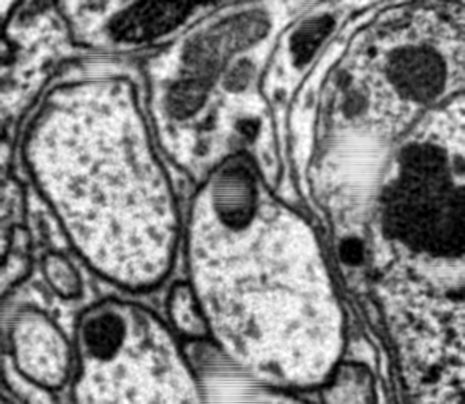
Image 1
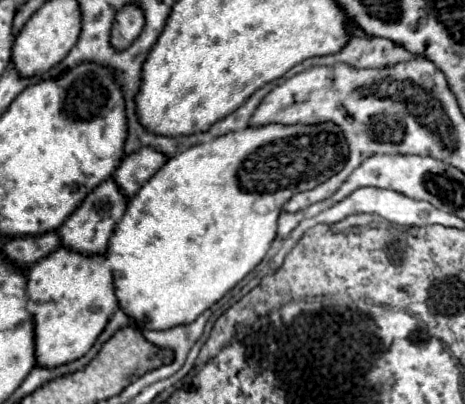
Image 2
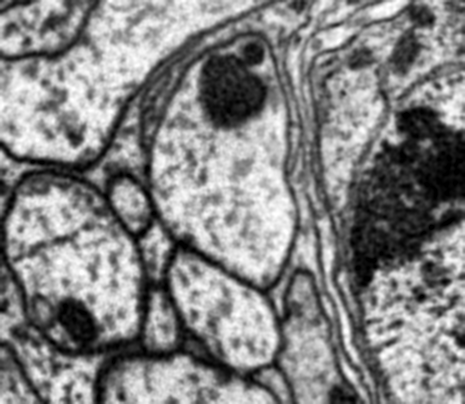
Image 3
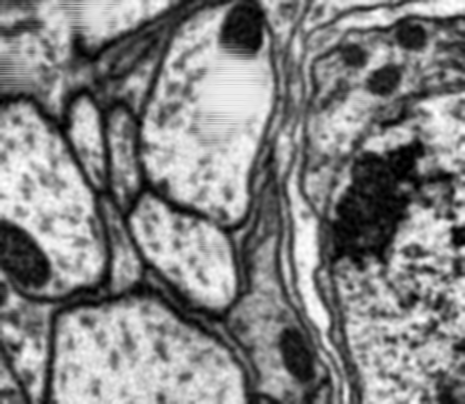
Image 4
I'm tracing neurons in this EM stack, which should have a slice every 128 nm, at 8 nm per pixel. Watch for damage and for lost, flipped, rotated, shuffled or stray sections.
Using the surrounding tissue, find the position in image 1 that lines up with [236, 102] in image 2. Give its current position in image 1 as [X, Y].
[157, 181]

